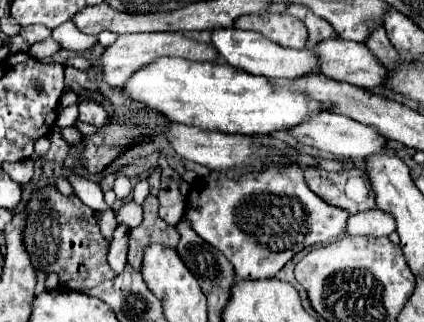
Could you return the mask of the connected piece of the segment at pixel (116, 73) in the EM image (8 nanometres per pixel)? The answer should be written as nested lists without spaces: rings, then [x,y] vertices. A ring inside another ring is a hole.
[[[124,33],[120,35],[112,45],[104,47],[102,51],[102,79],[104,83],[108,83],[110,87],[122,87],[124,81],[142,65],[158,59],[158,57],[184,57],[184,59],[196,59],[196,61],[212,61],[218,57],[218,51],[214,51],[214,47],[204,45],[204,43],[196,43],[180,33]]]

